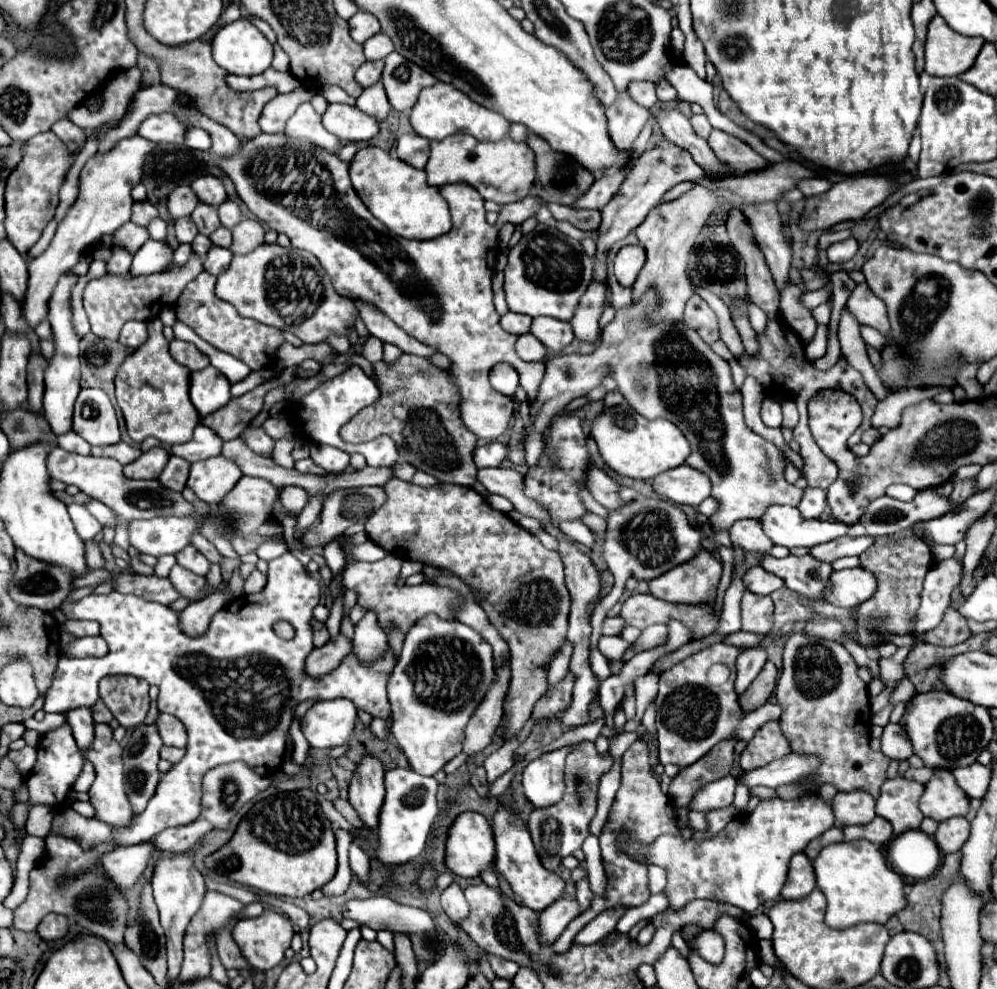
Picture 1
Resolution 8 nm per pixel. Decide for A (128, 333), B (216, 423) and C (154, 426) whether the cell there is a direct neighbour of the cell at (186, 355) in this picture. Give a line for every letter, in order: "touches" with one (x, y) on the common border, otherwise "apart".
A: apart
B: apart
C: touches (176, 360)

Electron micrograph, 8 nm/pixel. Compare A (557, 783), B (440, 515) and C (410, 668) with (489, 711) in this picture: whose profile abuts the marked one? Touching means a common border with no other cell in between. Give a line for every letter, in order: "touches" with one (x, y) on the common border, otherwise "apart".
A: apart
B: touches (506, 692)
C: touches (477, 708)

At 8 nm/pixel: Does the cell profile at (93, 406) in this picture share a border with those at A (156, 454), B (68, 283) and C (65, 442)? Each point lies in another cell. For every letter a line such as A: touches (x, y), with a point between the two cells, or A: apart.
A: apart
B: touches (72, 409)
C: touches (82, 437)

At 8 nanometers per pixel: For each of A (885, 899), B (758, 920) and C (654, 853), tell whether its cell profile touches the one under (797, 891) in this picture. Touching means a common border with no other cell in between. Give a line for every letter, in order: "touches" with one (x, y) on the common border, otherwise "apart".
A: touches (814, 873)
B: apart
C: touches (787, 872)

